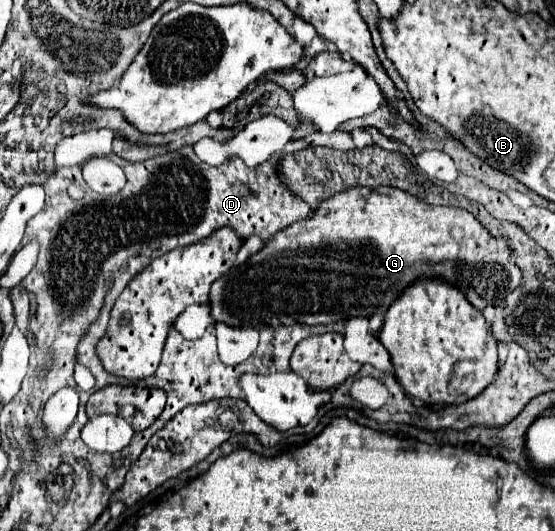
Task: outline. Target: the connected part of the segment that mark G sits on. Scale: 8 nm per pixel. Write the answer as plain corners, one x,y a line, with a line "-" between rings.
351,187
325,199
311,217
275,233
249,261
219,277
211,285
209,309
215,323
225,323
235,329
279,325
283,315
285,319
291,317
293,323
325,325
357,315
371,317
373,313
385,313
403,287
431,273
459,287
481,311
501,303
523,283
523,271
511,261
509,243
501,237
493,237
481,221
465,209
435,207
397,187

